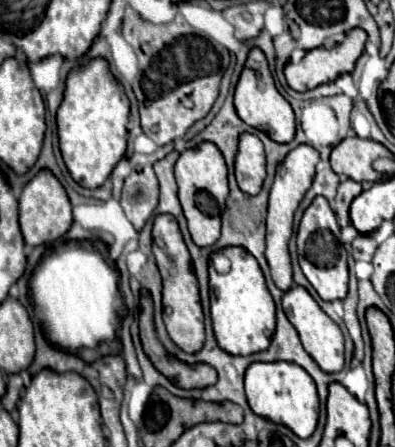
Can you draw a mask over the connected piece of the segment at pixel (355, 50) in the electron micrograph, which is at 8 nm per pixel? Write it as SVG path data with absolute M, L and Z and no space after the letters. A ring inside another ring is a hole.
M353 29L345 35L345 39L331 47L315 47L305 53L305 57L299 63L287 63L285 65L285 79L289 87L295 91L307 91L321 83L329 83L341 73L351 73L355 67L355 61L365 49L367 35L361 29Z

